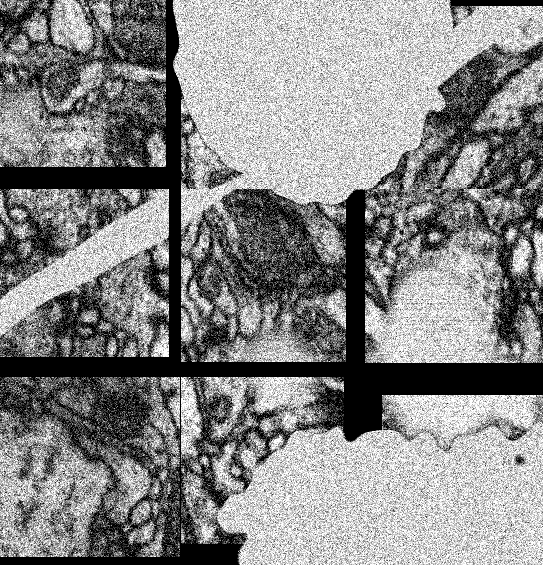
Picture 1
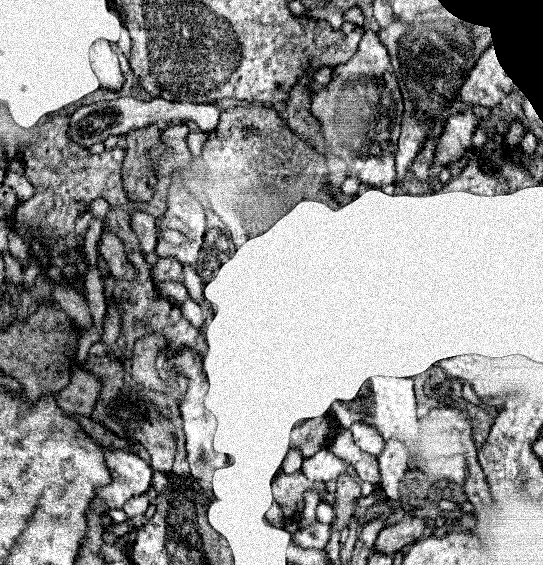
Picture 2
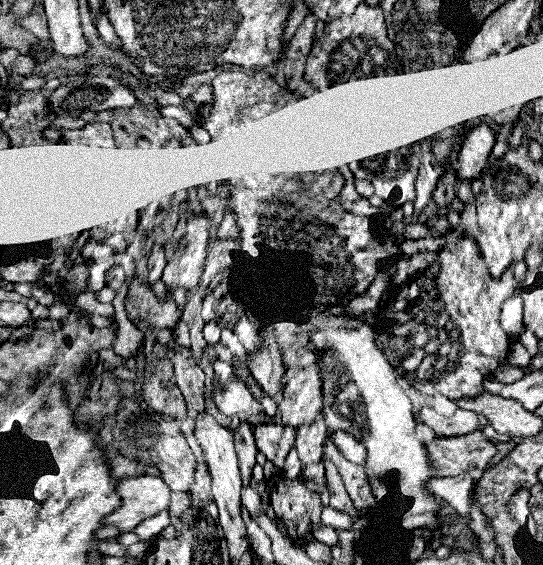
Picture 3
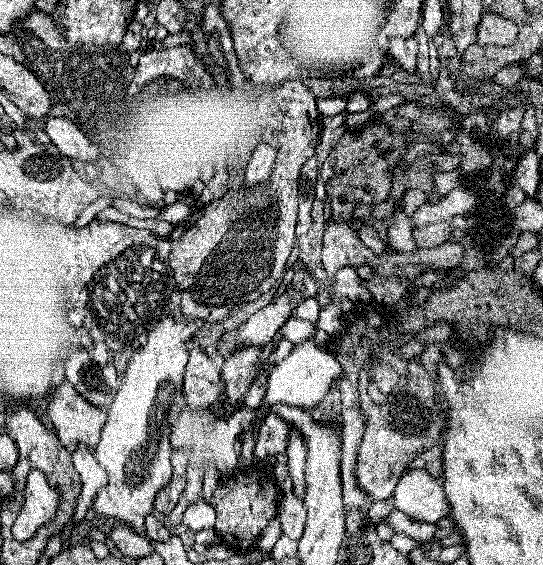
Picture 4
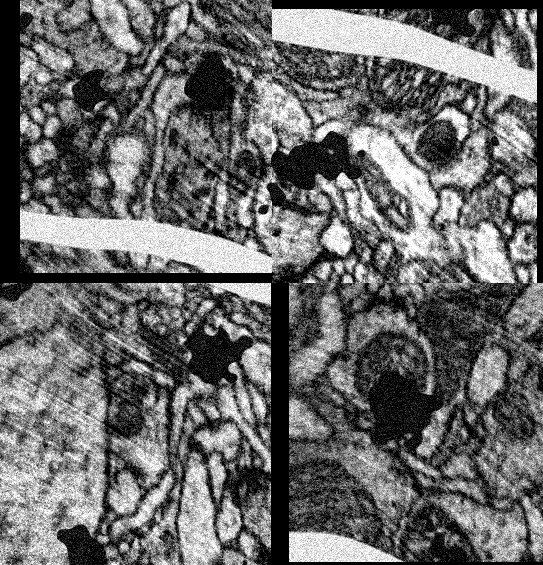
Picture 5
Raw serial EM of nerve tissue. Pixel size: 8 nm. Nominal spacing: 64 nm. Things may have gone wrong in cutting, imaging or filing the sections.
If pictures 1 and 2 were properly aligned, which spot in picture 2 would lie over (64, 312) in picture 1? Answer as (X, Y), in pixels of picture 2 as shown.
(64, 334)

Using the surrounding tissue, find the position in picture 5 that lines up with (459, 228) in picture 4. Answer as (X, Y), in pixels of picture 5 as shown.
(102, 205)

